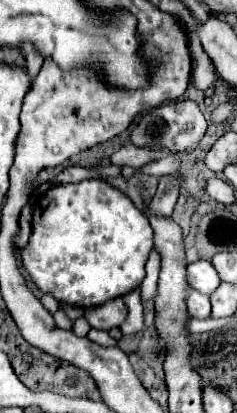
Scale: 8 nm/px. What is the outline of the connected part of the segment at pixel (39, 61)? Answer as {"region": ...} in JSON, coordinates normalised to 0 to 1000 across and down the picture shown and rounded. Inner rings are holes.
{"region":[[[127,121],[110,128],[105,145],[118,165],[127,203],[135,203],[181,157],[186,138],[156,123]]]}

